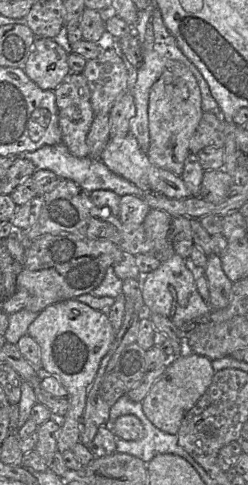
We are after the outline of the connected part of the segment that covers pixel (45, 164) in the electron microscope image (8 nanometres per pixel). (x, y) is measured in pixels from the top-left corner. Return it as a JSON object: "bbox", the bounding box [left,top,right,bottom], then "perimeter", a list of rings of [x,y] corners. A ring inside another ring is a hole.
{"bbox":[18,142,147,199],"perimeter":[[[62,142],[55,145],[44,145],[32,152],[20,153],[18,157],[30,160],[37,170],[50,170],[60,179],[69,179],[74,181],[87,193],[91,193],[95,190],[111,190],[119,196],[134,195],[141,199],[143,199],[144,195],[147,193],[129,180],[110,171],[100,159],[93,159],[90,157],[81,158],[72,155]]]}

